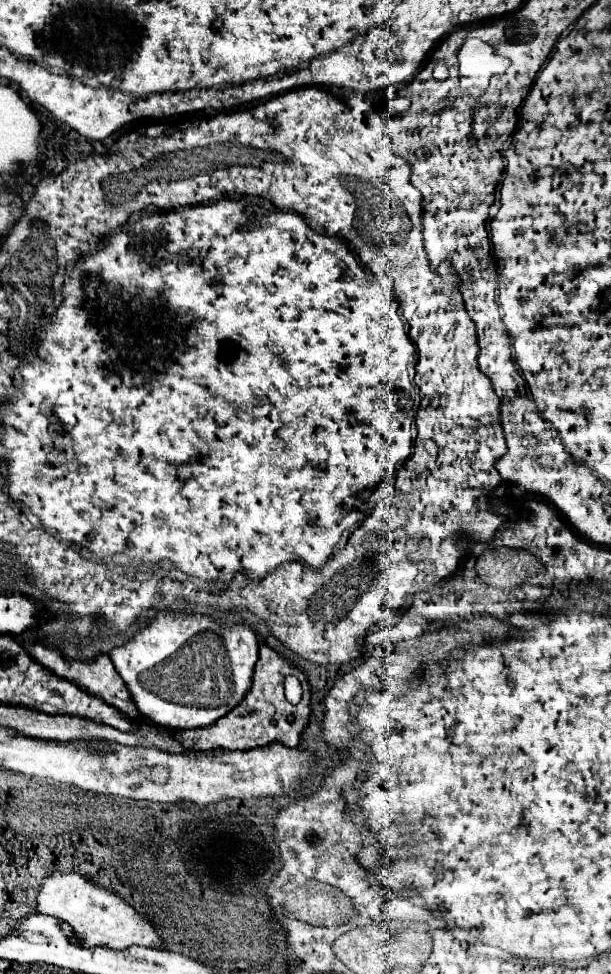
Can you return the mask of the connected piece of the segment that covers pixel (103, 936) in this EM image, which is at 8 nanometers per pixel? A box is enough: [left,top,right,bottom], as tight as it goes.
[38,873,162,949]

